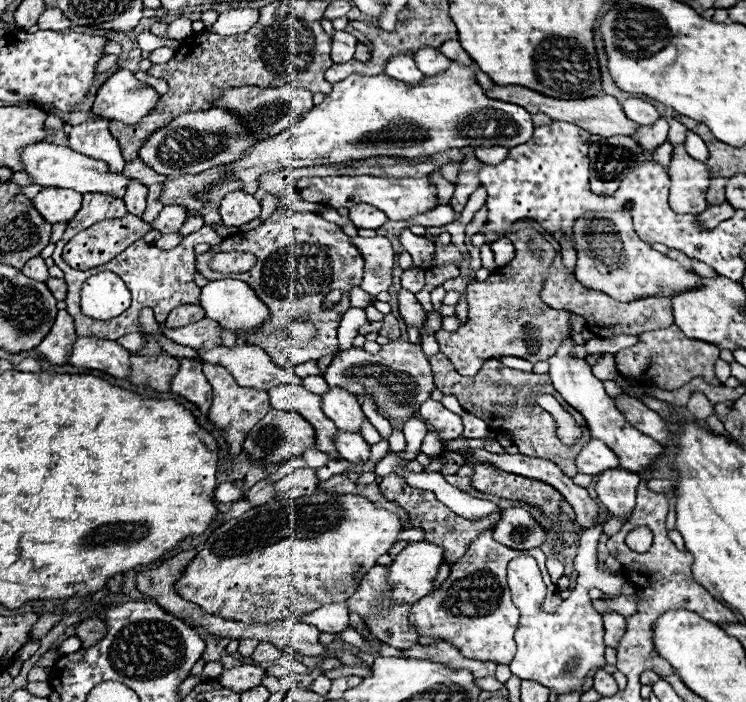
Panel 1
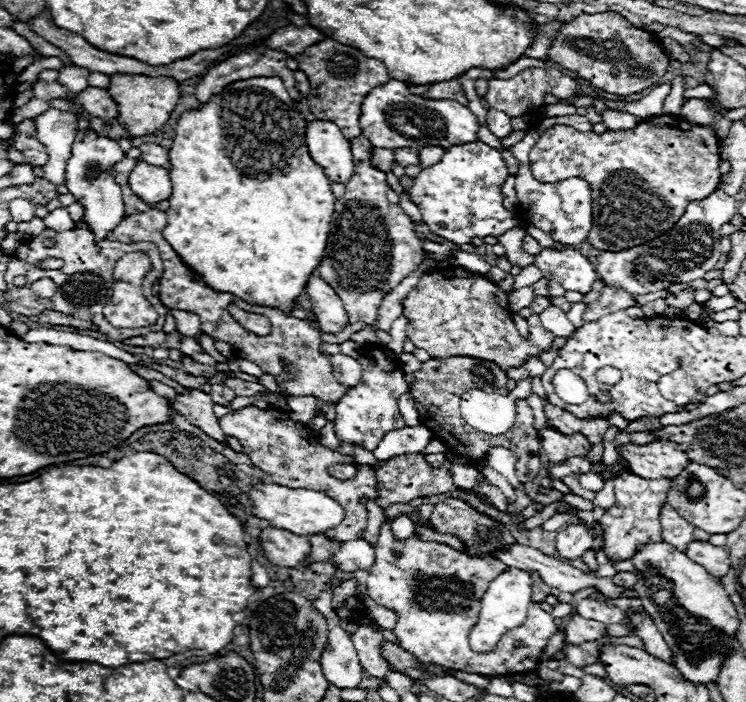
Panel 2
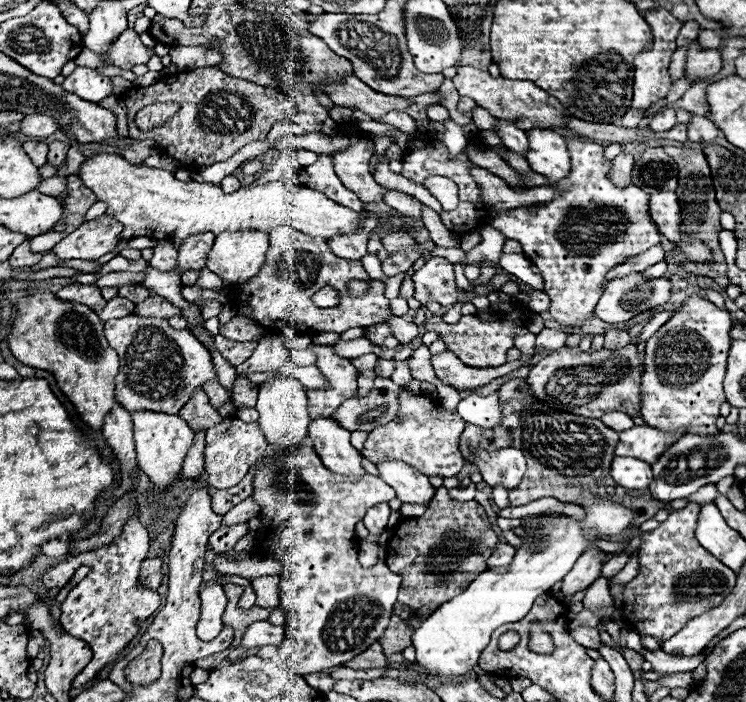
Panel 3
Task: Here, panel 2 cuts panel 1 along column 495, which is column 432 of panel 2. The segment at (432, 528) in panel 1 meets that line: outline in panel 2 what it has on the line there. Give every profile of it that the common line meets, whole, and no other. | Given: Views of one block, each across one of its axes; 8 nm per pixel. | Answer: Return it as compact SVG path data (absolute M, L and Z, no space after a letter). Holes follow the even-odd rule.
M448 498L440 504L436 504L436 508L430 516L430 522L432 522L434 530L458 536L460 542L464 544L464 552L468 556L492 560L496 552L506 552L506 548L512 548L516 544L516 538L512 536L512 532L504 524L500 524L500 522L492 520L490 516L474 510L468 502L464 502L460 498Z

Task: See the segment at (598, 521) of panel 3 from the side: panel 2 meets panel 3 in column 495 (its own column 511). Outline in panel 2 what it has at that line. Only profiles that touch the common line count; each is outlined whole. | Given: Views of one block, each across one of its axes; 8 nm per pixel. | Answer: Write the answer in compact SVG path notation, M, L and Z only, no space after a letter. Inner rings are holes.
M508 568L508 572L502 572L500 576L496 576L496 580L492 580L492 584L488 586L486 594L482 596L482 608L480 608L480 616L476 626L468 632L468 642L470 648L478 654L486 654L492 652L500 638L512 630L524 624L526 620L526 612L528 606L532 604L532 578L528 572L524 570L516 570L516 568Z

